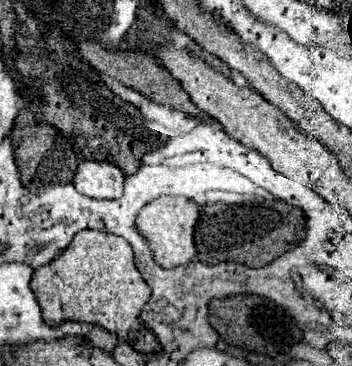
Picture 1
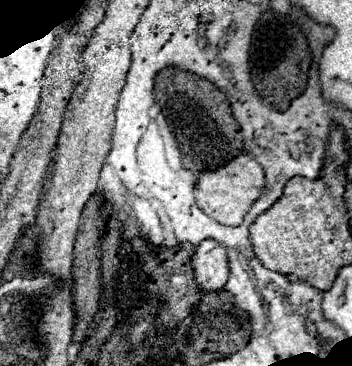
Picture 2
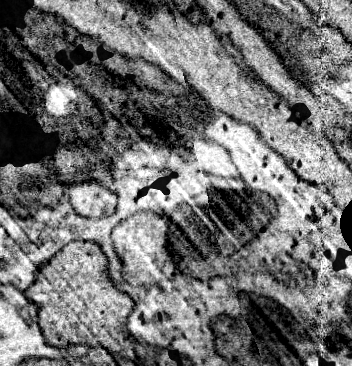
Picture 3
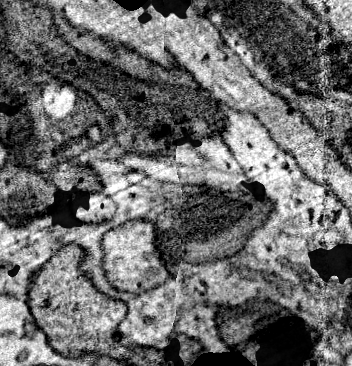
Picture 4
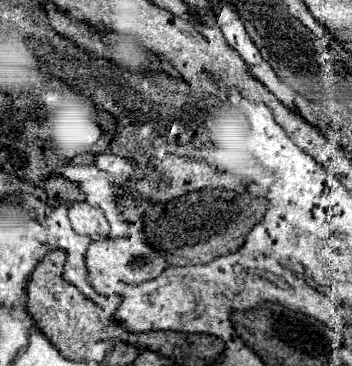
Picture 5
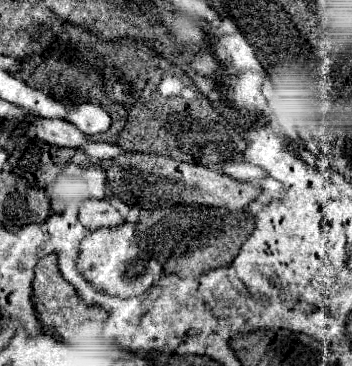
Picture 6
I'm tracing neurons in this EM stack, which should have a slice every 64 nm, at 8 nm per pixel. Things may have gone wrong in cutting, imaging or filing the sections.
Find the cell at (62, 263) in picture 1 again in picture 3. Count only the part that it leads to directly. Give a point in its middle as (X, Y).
(77, 305)

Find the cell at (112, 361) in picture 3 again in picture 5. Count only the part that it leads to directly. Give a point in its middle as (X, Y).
(123, 357)

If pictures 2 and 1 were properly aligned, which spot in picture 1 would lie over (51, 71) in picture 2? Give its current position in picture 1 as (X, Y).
(316, 107)

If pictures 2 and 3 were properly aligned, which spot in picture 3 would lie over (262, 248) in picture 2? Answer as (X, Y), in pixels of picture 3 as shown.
(85, 246)

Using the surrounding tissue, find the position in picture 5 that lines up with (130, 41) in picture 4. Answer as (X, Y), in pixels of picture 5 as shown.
(130, 43)

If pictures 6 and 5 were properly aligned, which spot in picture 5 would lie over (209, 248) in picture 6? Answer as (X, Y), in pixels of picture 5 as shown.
(212, 239)

